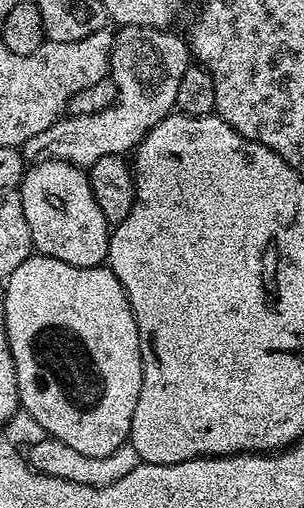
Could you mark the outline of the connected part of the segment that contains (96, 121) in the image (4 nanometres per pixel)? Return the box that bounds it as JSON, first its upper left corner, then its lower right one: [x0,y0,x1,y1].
[21,28,192,166]

